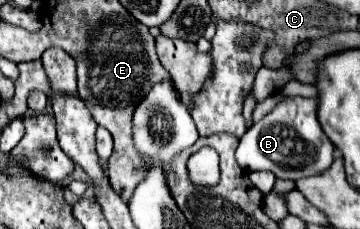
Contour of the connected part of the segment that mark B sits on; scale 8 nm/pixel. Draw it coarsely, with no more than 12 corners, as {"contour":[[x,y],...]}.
{"contour":[[284,98],[240,138],[246,172],[300,180],[334,162],[314,98]]}

